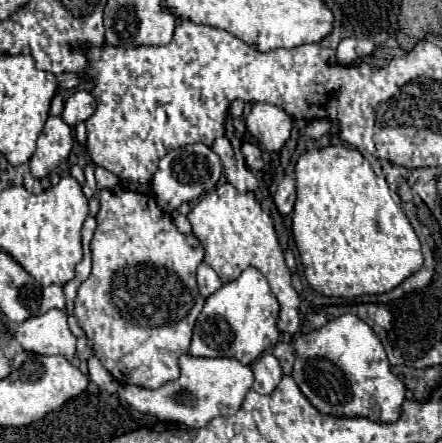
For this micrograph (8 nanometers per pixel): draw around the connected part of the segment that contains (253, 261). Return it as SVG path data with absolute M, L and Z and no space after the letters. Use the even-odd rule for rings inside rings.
M229 182L219 184L215 190L207 192L193 206L193 210L187 214L187 218L193 226L193 234L205 246L205 262L217 272L217 276L227 284L227 282L237 280L239 274L249 266L261 270L267 276L267 280L273 288L273 294L277 296L277 300L281 304L281 312L279 312L279 320L277 320L279 330L287 332L287 334L297 332L301 298L291 284L291 272L285 264L283 250L277 242L273 220L259 206L255 194L253 192L241 194Z

